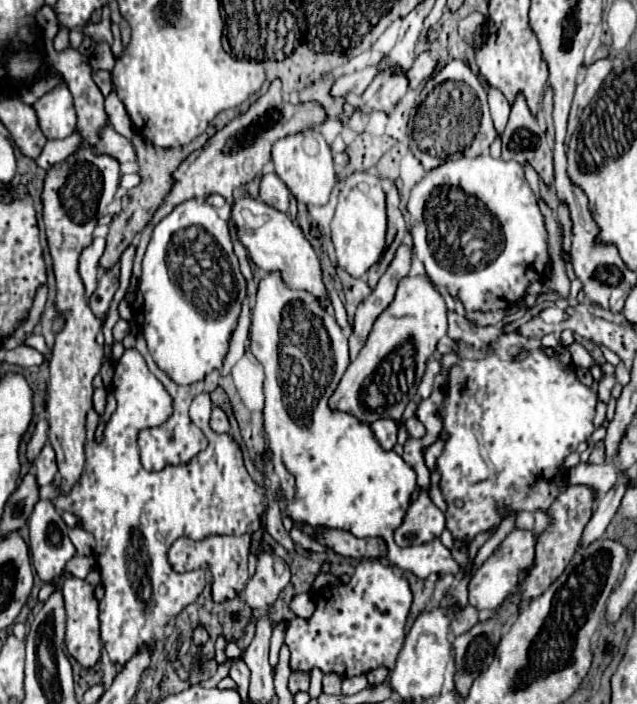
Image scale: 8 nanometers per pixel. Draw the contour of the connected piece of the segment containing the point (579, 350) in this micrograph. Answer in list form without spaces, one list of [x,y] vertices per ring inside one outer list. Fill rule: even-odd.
[[[580,343],[570,345],[570,347],[568,347],[568,351],[572,353],[572,363],[574,363],[576,367],[590,369],[590,367],[594,367],[594,365],[596,365],[596,361],[592,359],[592,355],[590,355],[590,353],[580,345]]]

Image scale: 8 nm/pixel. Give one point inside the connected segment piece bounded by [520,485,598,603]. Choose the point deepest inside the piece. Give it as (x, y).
(571, 512)

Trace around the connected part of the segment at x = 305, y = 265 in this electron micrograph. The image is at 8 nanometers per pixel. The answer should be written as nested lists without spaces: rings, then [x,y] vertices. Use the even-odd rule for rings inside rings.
[[[242,193],[232,205],[232,221],[236,225],[238,241],[246,247],[254,265],[262,271],[282,271],[284,281],[292,289],[304,289],[314,293],[320,303],[326,303],[326,287],[322,283],[322,271],[312,245],[302,235],[302,229],[290,221],[290,217],[264,201],[254,199],[250,193]]]

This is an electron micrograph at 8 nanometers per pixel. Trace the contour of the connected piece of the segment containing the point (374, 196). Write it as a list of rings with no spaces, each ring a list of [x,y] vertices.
[[[356,171],[346,177],[338,197],[338,207],[332,219],[332,243],[336,249],[336,263],[352,277],[362,277],[382,255],[386,237],[386,203],[380,177]]]

